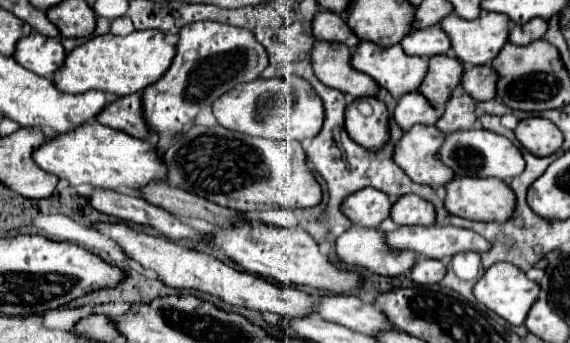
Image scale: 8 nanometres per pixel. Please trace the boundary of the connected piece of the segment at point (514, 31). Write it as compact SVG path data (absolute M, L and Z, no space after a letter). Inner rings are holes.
M534 18L534 20L530 20L528 24L522 24L522 26L514 24L510 28L510 42L518 44L518 46L526 46L528 42L542 40L546 30L548 30L548 22L542 20L542 18Z

